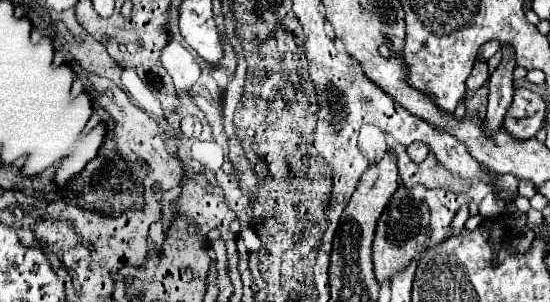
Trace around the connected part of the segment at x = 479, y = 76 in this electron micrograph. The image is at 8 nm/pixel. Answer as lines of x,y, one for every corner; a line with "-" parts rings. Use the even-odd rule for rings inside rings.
475,63
469,79
467,79
467,89
477,91
481,85
485,85
489,79
489,71
487,71
487,63

